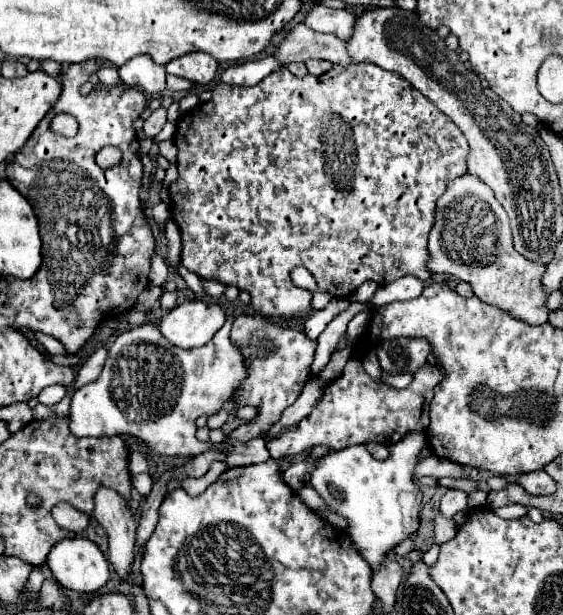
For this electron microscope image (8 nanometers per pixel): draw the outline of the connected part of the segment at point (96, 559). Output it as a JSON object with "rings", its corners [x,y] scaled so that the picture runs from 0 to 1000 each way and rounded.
{"rings":[[[130,873],[130,876],[105,880],[83,902],[83,919],[91,922],[98,941],[119,961],[133,961],[133,964],[155,964],[155,967],[176,964],[194,941],[194,915],[187,909],[187,902],[165,880],[158,880],[151,873]]]}

